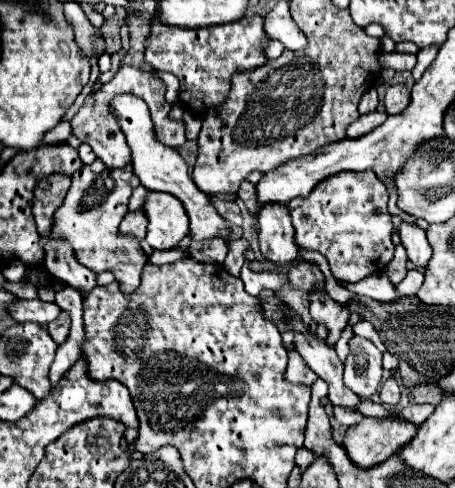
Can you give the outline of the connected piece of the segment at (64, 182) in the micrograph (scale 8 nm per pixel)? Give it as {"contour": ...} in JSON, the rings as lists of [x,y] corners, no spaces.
{"contour":[[[61,174],[45,176],[37,182],[35,196],[33,196],[33,218],[37,224],[37,232],[41,232],[43,238],[51,230],[53,212],[61,206],[63,198],[69,190],[69,184],[71,184],[71,178],[61,176]]]}

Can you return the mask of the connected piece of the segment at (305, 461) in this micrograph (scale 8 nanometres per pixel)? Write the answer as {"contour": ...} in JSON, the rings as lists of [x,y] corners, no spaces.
{"contour":[[[301,448],[301,450],[297,452],[297,456],[295,456],[295,466],[299,466],[301,470],[305,470],[313,460],[315,460],[313,452],[307,450],[307,448]]]}

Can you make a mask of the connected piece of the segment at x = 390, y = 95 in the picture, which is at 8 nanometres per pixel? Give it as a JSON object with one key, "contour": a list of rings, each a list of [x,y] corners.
{"contour":[[[403,84],[389,86],[387,94],[385,94],[385,110],[387,110],[387,114],[403,112],[407,108],[407,104],[409,104],[409,98],[411,98],[411,92],[409,92],[407,86],[403,86]]]}

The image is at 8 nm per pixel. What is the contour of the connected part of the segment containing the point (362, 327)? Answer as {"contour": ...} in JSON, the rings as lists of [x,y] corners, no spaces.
{"contour":[[[365,320],[357,322],[357,324],[355,324],[355,328],[353,328],[353,332],[355,332],[355,334],[359,334],[359,336],[365,336],[365,338],[369,338],[369,340],[373,340],[375,344],[379,344],[379,342],[381,342],[381,338],[379,338],[377,330],[375,330],[369,322],[365,322]]]}

